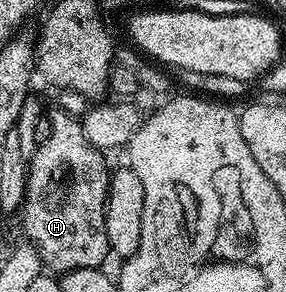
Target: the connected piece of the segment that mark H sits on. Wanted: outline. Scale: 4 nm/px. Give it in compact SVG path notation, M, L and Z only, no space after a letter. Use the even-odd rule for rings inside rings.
M53 109L50 117L52 127L46 141L39 143L32 159L28 161L28 183L24 193L24 234L29 243L40 254L41 263L49 271L63 272L74 268L100 268L105 264L104 257L109 257L106 238L106 204L108 203L108 180L110 165L105 151L99 150L84 131L80 118L67 114L65 110Z

